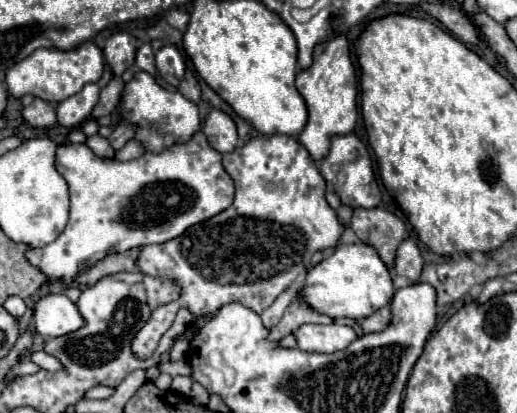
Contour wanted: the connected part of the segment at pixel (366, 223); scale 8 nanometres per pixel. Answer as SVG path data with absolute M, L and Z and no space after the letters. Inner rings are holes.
M381 207L355 209L351 229L363 243L371 245L379 253L379 257L389 269L395 265L397 247L409 237L405 223L397 215Z

